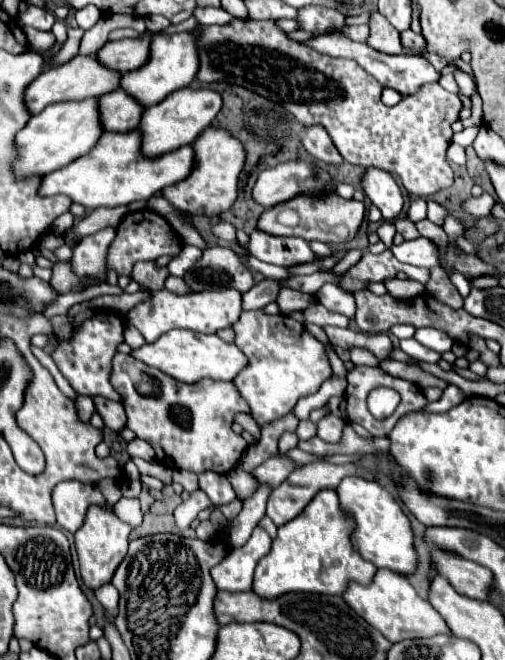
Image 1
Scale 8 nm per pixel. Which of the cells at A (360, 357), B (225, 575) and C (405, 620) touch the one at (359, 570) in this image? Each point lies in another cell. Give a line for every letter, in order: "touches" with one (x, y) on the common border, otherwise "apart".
A: apart
B: touches (257, 563)
C: touches (360, 583)

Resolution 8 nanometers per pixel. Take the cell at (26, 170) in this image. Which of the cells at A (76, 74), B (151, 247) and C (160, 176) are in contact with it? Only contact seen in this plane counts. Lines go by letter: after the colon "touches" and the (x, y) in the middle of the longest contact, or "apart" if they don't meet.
A: touches (64, 102)
B: apart
C: touches (74, 158)

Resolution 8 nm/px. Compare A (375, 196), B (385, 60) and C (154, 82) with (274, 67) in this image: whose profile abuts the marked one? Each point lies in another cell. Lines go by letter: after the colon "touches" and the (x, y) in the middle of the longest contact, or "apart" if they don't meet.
A: touches (387, 172)
B: touches (345, 58)
C: touches (196, 54)

